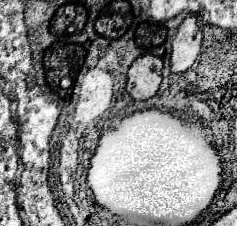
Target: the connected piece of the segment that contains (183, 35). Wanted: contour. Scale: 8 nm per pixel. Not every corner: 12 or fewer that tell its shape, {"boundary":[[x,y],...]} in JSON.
{"boundary":[[187,16],[171,44],[171,72],[197,60],[201,30]]}

